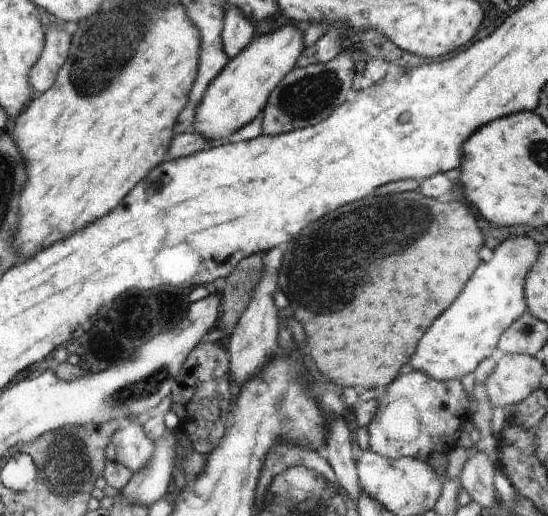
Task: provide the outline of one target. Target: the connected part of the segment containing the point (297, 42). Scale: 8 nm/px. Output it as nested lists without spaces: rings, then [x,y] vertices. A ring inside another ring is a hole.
[[[289,24],[273,33],[254,36],[237,57],[229,59],[223,71],[207,87],[195,109],[193,133],[205,137],[213,145],[235,139],[236,132],[248,126],[264,110],[273,88],[295,67],[304,50],[303,41],[303,33]]]

